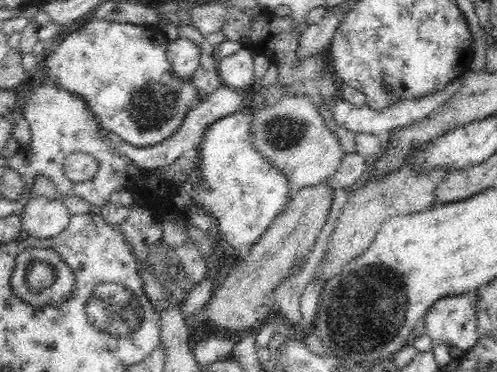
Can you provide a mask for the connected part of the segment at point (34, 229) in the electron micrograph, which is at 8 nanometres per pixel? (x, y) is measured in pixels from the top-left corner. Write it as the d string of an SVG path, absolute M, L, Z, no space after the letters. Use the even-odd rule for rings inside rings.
M31 198L22 208L23 230L33 238L50 239L64 231L71 220L69 208L58 199Z

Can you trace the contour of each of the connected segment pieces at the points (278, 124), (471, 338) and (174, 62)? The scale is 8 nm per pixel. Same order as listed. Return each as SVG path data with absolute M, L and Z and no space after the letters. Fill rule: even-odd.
M283 96L273 105L254 110L251 122L251 133L254 148L271 162L280 172L286 175L289 189L294 194L298 189L313 187L329 179L340 166L345 152L336 135L326 127L324 117L320 115L316 103L308 96Z
M476 291L440 298L424 316L425 332L433 346L448 345L470 350L479 339L475 313Z
M184 37L169 40L167 56L173 75L179 80L191 80L200 64L202 53L201 48Z

